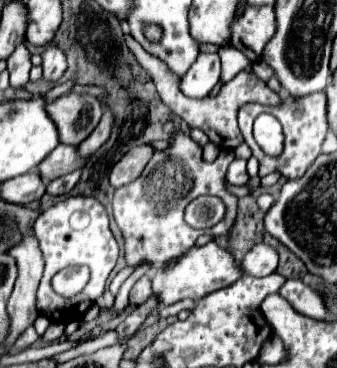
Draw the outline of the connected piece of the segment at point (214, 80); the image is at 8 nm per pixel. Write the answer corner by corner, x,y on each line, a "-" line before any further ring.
198,54
188,72
180,78
180,90
190,98
204,98
220,80
218,54

